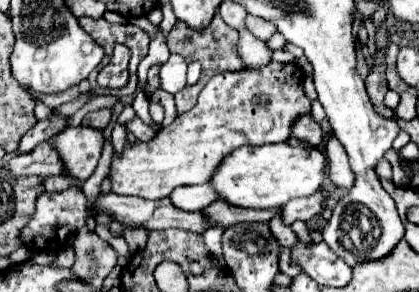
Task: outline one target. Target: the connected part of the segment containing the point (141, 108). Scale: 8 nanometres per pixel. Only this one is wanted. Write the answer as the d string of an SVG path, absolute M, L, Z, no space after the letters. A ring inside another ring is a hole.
M137 90L132 107L135 110L136 115L147 125L150 125L153 130L159 131L162 128L161 124L158 124L152 120L148 112L149 105L147 104L147 100L145 100L145 94L142 90Z

